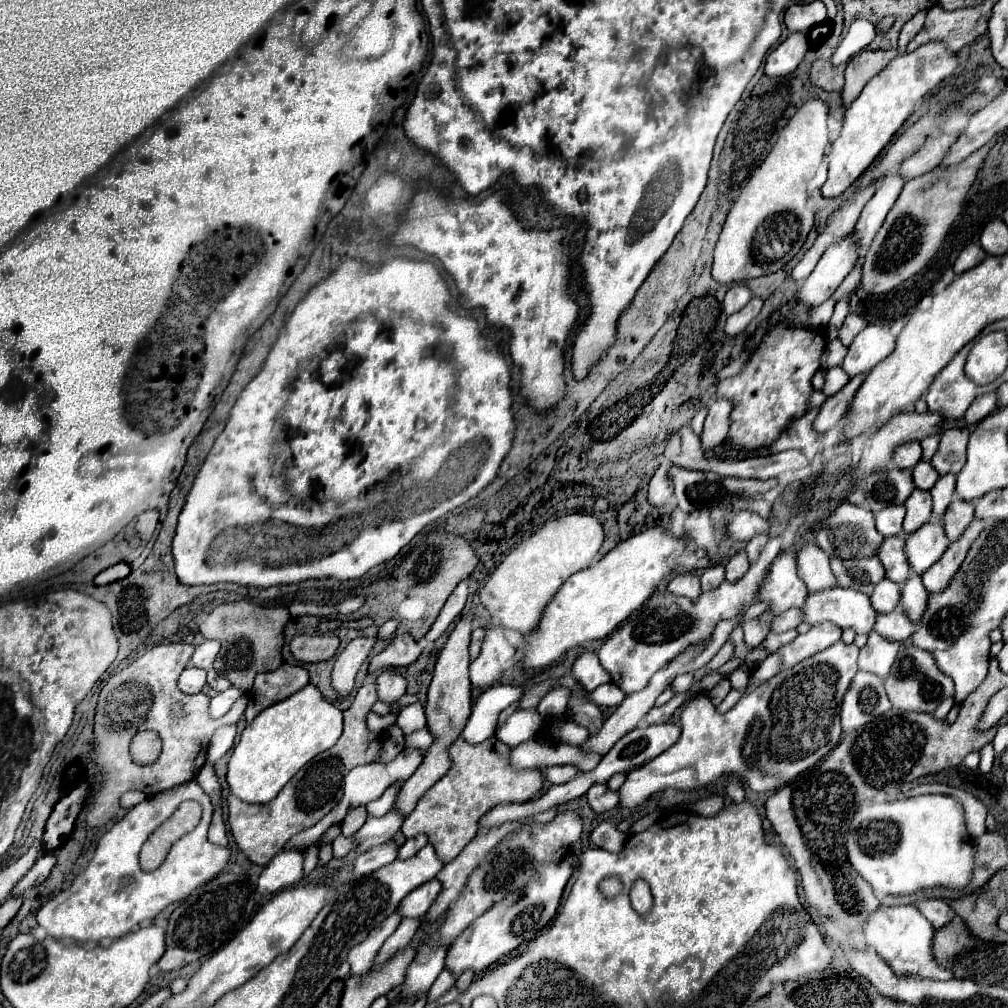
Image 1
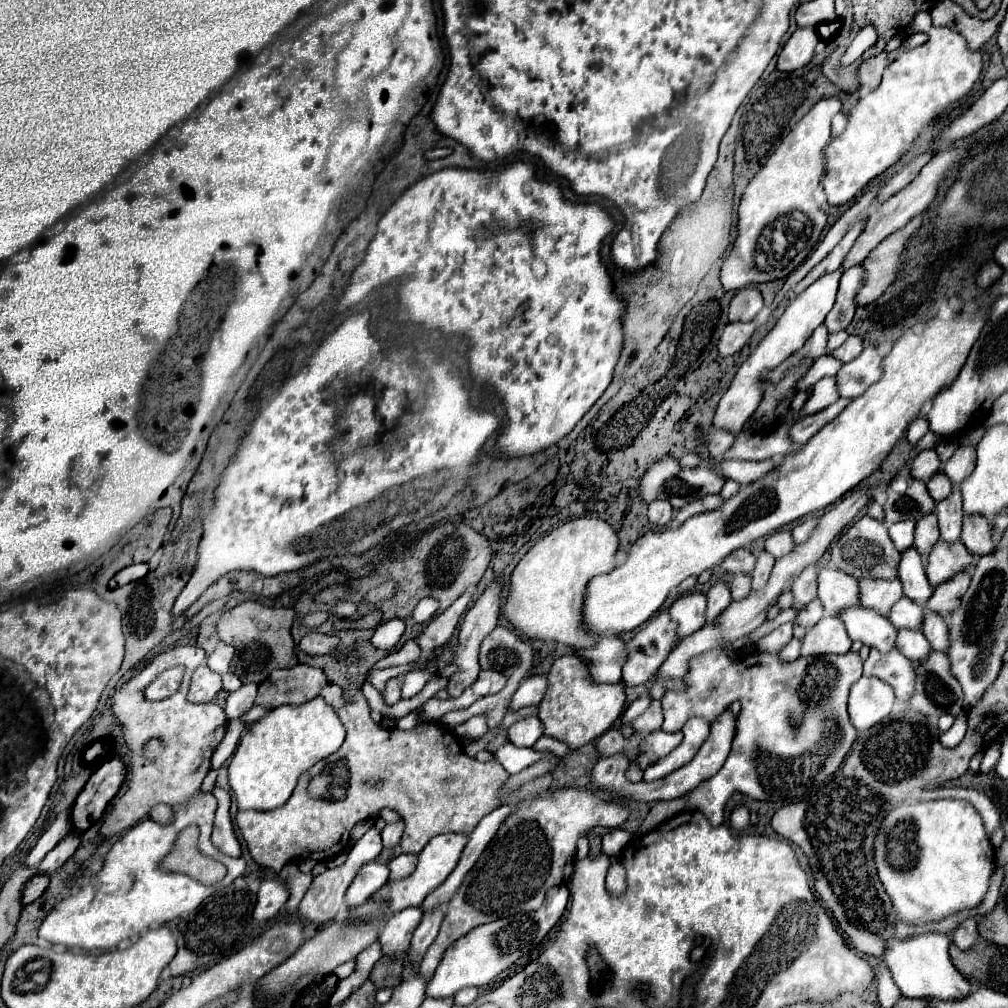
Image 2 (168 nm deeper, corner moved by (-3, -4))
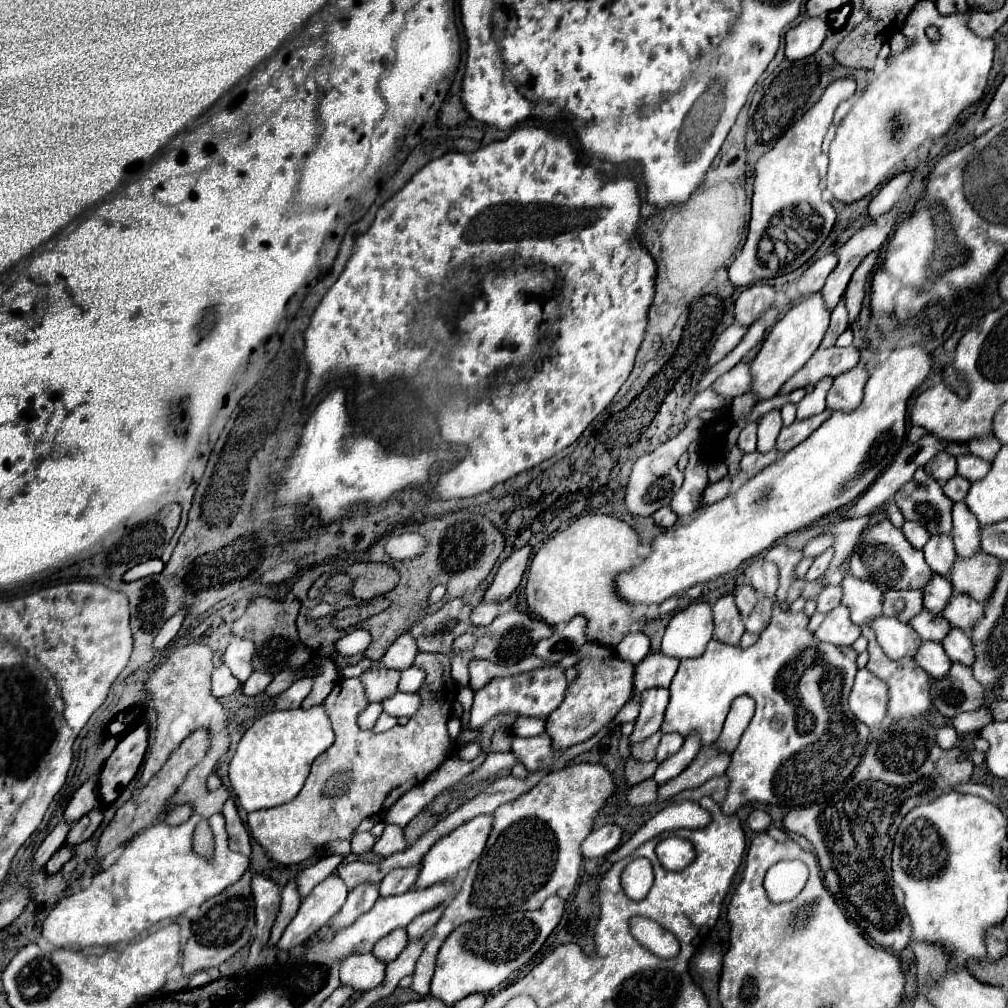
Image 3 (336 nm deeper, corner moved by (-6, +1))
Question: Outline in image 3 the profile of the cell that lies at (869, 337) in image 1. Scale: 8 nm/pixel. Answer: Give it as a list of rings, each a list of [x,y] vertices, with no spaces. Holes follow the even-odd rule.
[[[858,363],[852,371],[846,371],[844,375],[838,375],[834,379],[832,389],[826,397],[826,407],[830,409],[842,409],[852,411],[858,407],[864,395],[864,385],[868,381],[868,369]]]

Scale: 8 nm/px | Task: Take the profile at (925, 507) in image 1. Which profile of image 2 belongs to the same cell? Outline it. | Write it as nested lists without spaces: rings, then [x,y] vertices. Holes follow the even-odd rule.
[[[925,516],[925,520],[917,522],[917,532],[915,532],[915,542],[913,548],[927,558],[931,548],[939,542],[939,528],[937,528],[937,516]]]

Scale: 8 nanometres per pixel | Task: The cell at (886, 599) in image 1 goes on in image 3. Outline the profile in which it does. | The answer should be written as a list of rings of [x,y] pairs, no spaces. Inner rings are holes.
[[[928,609],[920,611],[920,615],[914,615],[908,625],[928,641],[942,641],[950,629],[950,623],[942,615],[932,615]]]

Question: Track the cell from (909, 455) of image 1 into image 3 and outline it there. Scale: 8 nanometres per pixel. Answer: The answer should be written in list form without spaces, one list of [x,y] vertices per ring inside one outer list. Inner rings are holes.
[[[942,449],[940,453],[936,453],[936,457],[930,463],[924,465],[924,469],[942,485],[956,475],[956,457],[950,457],[948,451]]]

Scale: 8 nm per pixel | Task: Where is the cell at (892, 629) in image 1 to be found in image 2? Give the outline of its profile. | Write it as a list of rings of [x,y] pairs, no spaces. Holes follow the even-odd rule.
[[[899,630],[899,634],[897,634],[897,650],[909,660],[923,662],[923,660],[927,660],[929,650],[933,650],[933,648],[925,640],[923,632],[901,632]]]

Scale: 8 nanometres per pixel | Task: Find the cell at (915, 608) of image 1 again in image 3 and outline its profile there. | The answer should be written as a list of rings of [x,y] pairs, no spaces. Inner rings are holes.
[[[952,627],[952,631],[948,631],[948,639],[944,639],[942,643],[946,655],[952,661],[964,663],[964,665],[972,665],[974,661],[974,651],[972,651],[972,643],[968,639],[968,635],[964,631],[960,631],[958,627]]]

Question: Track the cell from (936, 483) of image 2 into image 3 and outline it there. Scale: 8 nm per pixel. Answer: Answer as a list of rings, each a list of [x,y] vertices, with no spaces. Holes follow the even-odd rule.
[[[954,475],[950,479],[950,483],[942,485],[942,489],[944,489],[944,495],[950,497],[952,501],[962,501],[966,497],[968,489],[970,489],[970,481],[964,479],[964,477],[960,477],[960,475]]]

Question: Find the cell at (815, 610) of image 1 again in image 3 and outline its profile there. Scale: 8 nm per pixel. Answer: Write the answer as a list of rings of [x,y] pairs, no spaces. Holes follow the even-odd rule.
[[[880,615],[876,619],[870,619],[870,623],[866,625],[872,627],[876,641],[890,659],[914,655],[920,645],[920,637],[916,635],[916,631],[906,623],[900,623],[898,619]]]

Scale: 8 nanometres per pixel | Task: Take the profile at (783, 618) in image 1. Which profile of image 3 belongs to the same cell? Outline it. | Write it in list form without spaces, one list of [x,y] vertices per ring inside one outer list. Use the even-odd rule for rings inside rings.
[[[828,585],[822,589],[822,593],[816,597],[816,611],[818,613],[830,613],[834,607],[840,605],[842,591],[840,585]]]

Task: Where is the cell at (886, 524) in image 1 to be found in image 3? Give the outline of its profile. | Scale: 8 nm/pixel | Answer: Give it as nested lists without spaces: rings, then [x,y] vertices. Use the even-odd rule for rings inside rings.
[[[906,521],[904,525],[902,525],[902,531],[904,531],[904,537],[912,543],[912,547],[916,547],[916,549],[922,549],[924,547],[924,543],[928,541],[928,531],[924,529],[924,525],[920,525],[920,523],[912,523],[912,521]]]

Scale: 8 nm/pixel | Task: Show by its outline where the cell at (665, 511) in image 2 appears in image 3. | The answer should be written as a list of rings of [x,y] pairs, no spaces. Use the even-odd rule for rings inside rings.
[[[660,507],[660,511],[656,511],[652,517],[660,527],[672,527],[678,521],[678,515],[670,507]]]

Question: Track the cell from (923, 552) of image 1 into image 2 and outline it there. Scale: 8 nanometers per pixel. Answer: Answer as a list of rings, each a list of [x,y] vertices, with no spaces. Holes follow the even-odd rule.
[[[941,540],[941,544],[937,544],[937,548],[933,548],[931,556],[927,558],[925,574],[929,576],[929,582],[933,584],[933,588],[937,588],[939,584],[951,580],[959,572],[971,570],[973,562],[975,562],[975,556],[961,542],[945,544]]]

